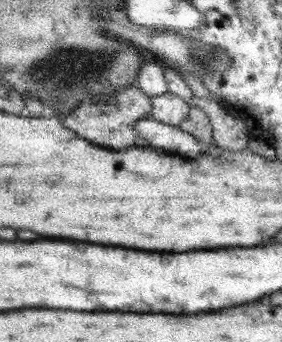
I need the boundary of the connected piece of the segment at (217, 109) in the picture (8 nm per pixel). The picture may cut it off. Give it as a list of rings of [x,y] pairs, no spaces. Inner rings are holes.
[[[199,96],[191,98],[190,103],[208,115],[214,143],[220,149],[234,152],[249,148],[248,127],[238,117],[227,111],[218,101]]]

